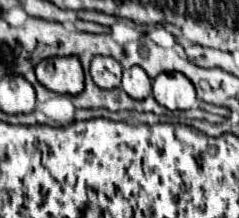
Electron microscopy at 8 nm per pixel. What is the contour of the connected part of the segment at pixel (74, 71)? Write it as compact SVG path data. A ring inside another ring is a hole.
M51 57L35 67L41 85L55 93L77 95L83 91L83 67L77 57Z

